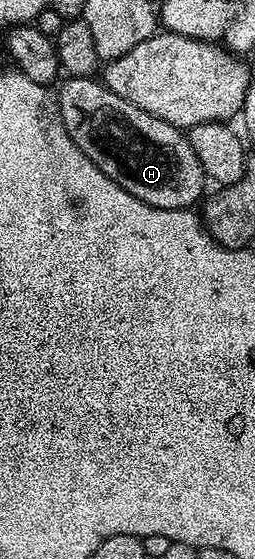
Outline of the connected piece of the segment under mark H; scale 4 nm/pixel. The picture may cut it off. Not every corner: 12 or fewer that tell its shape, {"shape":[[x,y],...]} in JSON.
{"shape":[[93,76],[56,93],[82,157],[156,208],[207,177],[188,135]]}

